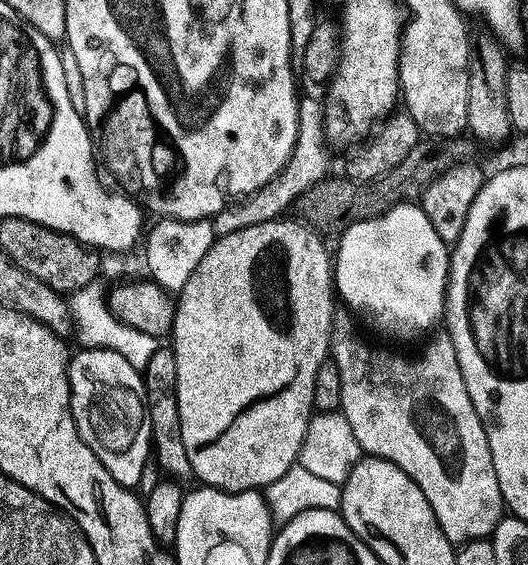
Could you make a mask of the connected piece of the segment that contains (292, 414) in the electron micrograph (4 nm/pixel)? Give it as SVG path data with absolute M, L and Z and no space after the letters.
M280 218L273 222L265 222L261 226L249 226L249 230L240 230L237 234L216 239L209 254L189 278L188 284L182 288L177 302L178 316L175 319L173 333L181 410L179 425L181 438L185 442L185 454L191 463L191 472L199 479L200 485L222 492L258 492L285 478L285 474L289 474L289 470L299 464L305 434L309 434L311 418L316 415L313 390L317 390L317 372L321 370L323 364L328 363L335 334L337 272L336 269L335 272L331 269L333 252L332 249L327 249L326 242L328 241L314 228L295 218Z

